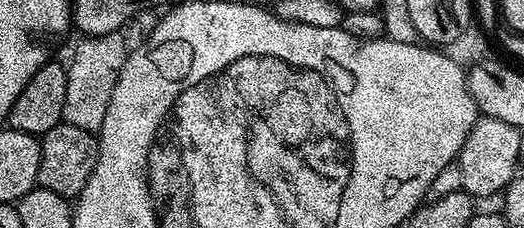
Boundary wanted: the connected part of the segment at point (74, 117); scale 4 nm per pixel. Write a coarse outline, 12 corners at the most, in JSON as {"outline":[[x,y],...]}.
{"outline":[[122,31],[80,39],[64,123],[97,132],[127,60]]}

